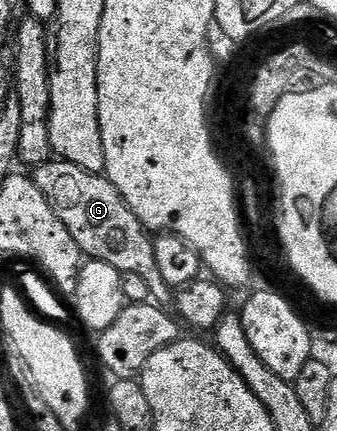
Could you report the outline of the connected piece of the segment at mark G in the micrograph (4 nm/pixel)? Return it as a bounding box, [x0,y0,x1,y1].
[32,158,175,306]

